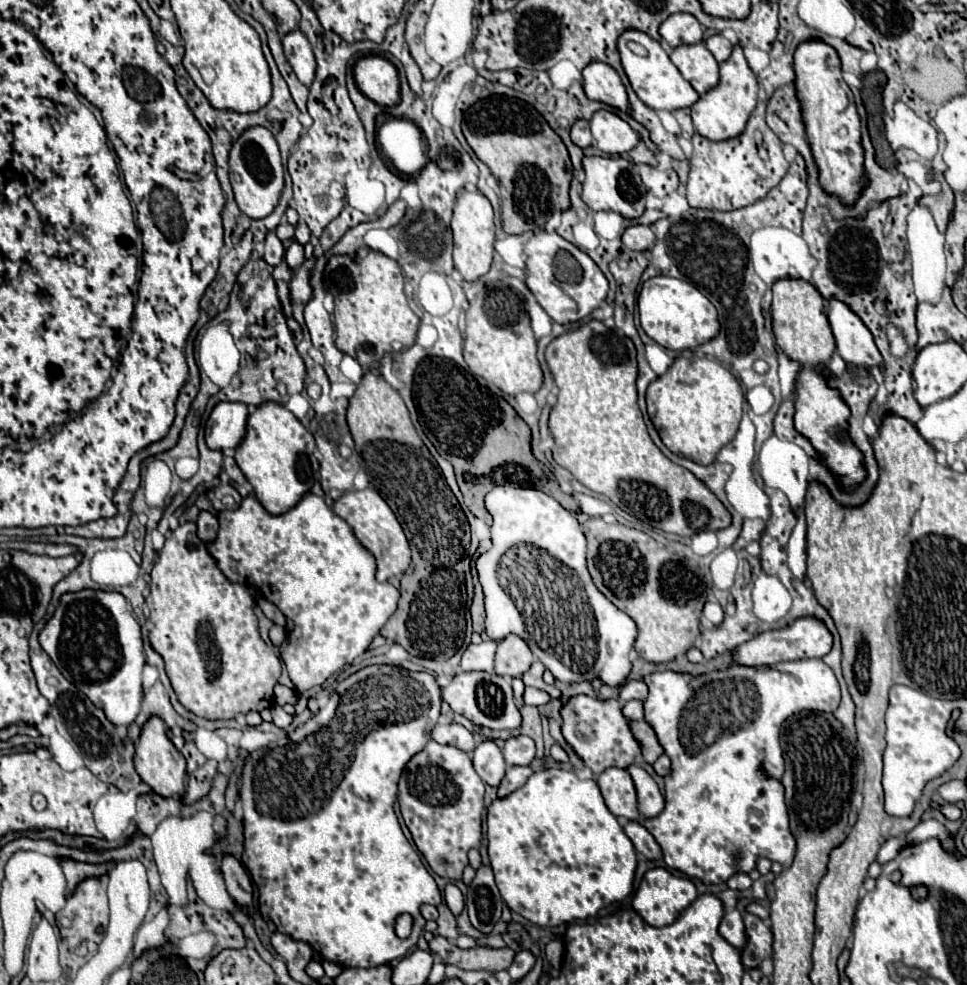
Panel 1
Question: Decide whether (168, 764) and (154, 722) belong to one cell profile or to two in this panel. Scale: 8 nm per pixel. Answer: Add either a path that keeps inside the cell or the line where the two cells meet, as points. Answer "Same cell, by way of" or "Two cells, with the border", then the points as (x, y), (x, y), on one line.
Same cell, by way of (153, 745)

